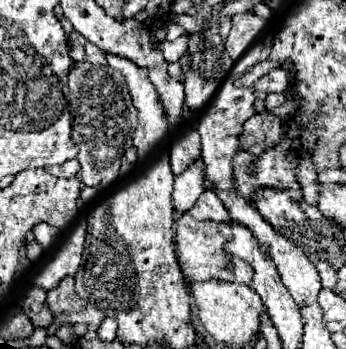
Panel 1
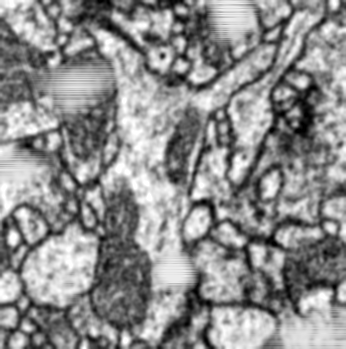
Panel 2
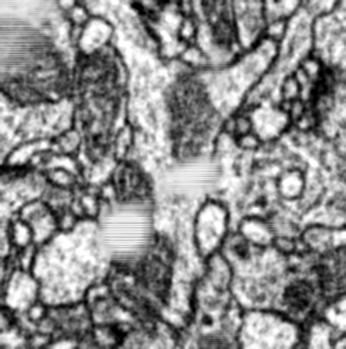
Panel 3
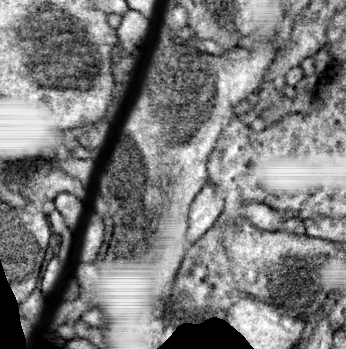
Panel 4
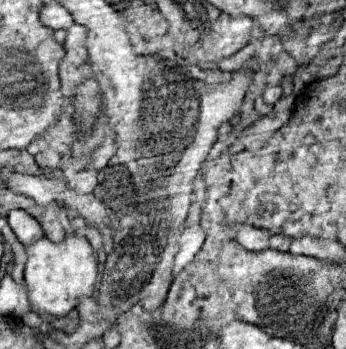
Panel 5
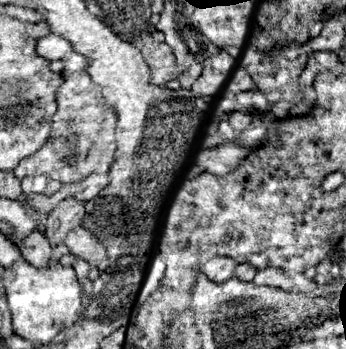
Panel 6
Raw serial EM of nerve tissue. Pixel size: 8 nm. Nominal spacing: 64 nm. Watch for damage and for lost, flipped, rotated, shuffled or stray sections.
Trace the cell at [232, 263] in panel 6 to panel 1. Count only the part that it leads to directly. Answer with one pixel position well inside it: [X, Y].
[209, 208]

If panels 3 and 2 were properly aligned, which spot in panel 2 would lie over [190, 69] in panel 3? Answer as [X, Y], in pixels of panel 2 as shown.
[179, 79]

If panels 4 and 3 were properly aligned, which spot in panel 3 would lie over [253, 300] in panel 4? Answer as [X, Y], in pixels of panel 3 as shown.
[262, 318]

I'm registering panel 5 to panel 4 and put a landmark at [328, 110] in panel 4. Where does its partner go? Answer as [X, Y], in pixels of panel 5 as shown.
[306, 127]

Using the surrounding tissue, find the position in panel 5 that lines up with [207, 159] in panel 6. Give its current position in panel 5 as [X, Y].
[245, 138]

